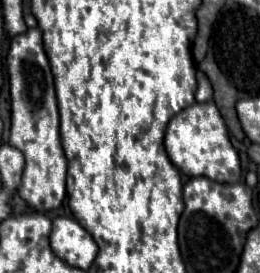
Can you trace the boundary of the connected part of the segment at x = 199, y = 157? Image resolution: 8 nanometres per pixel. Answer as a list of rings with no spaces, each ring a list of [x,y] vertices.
[[[195,102],[171,118],[165,132],[165,148],[171,162],[187,176],[205,176],[215,182],[235,184],[241,180],[239,156],[229,140],[227,126],[215,102]]]

